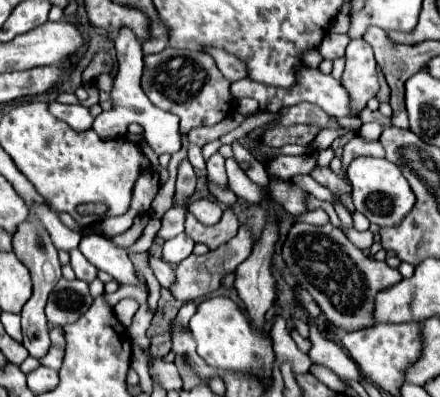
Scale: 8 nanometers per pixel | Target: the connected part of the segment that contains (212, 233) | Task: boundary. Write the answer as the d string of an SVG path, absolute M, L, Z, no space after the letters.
M226 209L222 219L214 225L204 225L190 211L186 213L184 233L195 243L203 243L210 250L214 250L228 242L236 235L236 231L238 231L238 219L232 213L232 209Z

